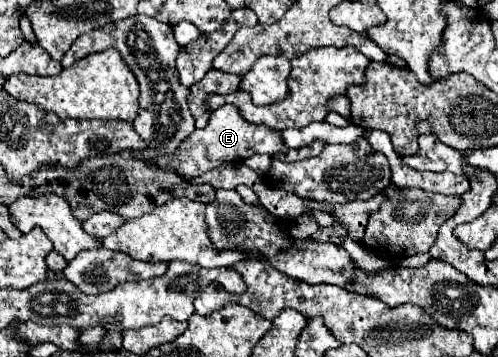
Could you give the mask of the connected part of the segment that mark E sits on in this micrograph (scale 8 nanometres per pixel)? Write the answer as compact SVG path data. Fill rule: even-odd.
M223 105L211 113L211 119L205 129L195 129L179 147L173 155L159 159L159 167L163 169L173 169L179 175L185 177L197 177L203 175L211 169L217 169L221 165L229 165L229 161L245 161L251 155L257 153L287 153L285 141L281 141L281 133L273 131L271 127L265 125L255 125L245 119L241 119L241 113L235 105Z

